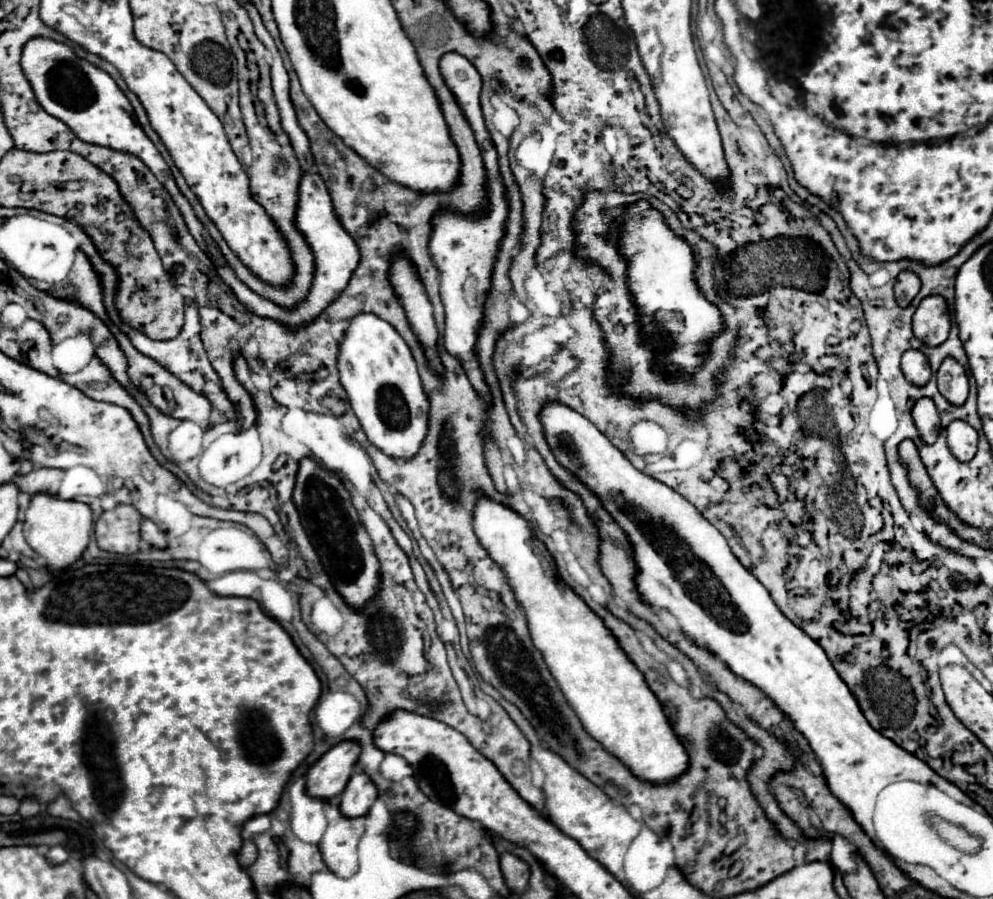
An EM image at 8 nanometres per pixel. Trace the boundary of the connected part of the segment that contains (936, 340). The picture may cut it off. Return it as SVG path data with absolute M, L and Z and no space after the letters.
M925 296L913 314L913 332L921 342L939 346L947 340L951 328L947 302L943 296Z

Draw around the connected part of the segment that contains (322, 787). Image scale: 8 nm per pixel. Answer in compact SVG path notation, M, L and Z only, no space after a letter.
M339 742L307 772L307 794L319 800L331 800L339 796L353 772L359 758L357 742Z

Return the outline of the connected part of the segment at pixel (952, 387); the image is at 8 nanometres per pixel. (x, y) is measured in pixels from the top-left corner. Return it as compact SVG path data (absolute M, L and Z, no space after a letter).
M945 358L939 372L937 372L937 384L939 384L939 392L955 406L961 406L967 400L969 394L969 378L965 368L953 360L953 358Z

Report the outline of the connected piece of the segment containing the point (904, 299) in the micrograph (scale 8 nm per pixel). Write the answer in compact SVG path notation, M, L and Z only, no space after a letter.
M903 270L895 280L895 300L899 306L909 306L921 288L921 280L915 272Z

